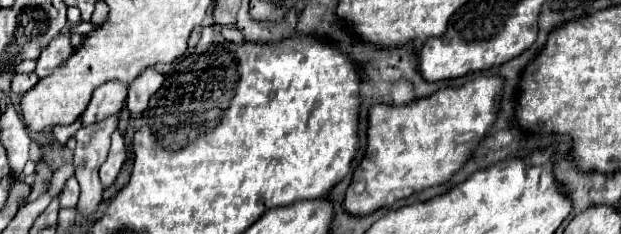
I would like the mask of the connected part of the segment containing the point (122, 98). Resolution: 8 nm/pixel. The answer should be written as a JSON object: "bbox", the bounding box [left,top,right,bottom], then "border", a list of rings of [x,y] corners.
{"bbox":[80,82,128,126],"border":[[[118,82],[102,84],[92,94],[90,104],[86,106],[86,110],[80,116],[82,126],[88,126],[88,124],[98,122],[106,116],[112,116],[114,112],[120,112],[124,102],[126,102],[126,92],[128,92],[128,88],[124,84],[118,84]]]}

